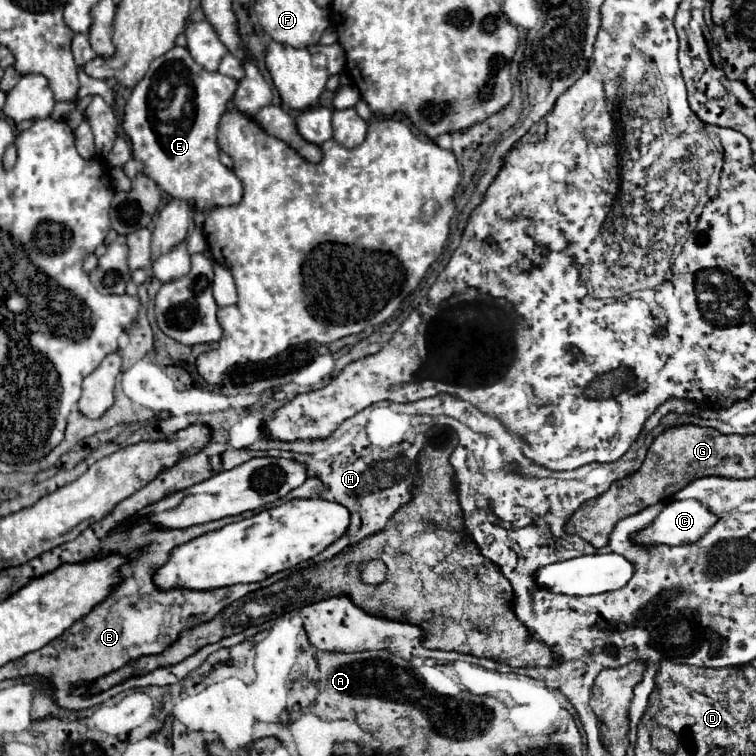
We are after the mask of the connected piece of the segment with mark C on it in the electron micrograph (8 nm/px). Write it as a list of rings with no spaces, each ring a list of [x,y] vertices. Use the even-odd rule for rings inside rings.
[[[674,500],[668,502],[660,516],[642,532],[634,534],[632,538],[638,544],[668,544],[680,546],[690,544],[702,538],[710,526],[718,522],[718,516],[710,512],[698,500]]]

